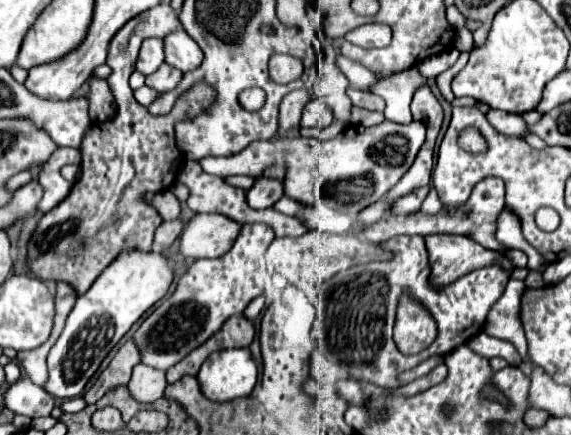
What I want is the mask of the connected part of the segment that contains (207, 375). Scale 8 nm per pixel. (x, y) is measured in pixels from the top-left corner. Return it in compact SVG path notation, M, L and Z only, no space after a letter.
M249 348L213 352L201 366L199 388L211 402L229 402L249 396L257 382L257 366Z

